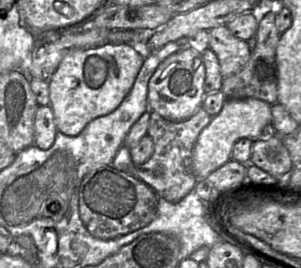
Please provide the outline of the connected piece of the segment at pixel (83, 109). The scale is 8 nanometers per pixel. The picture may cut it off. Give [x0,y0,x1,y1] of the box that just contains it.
[48,44,149,136]

